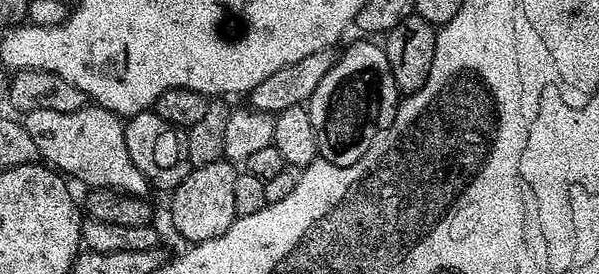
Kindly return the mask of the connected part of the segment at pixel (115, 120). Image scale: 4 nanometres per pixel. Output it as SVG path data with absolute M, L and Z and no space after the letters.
M88 105L73 113L57 113L53 109L26 112L25 126L40 156L54 170L88 183L88 188L107 187L125 195L146 196L149 191L147 178L133 165L129 148L125 145L124 120L114 111L98 105Z

